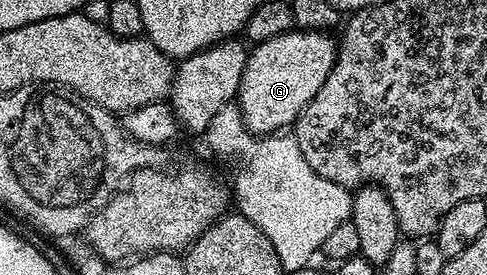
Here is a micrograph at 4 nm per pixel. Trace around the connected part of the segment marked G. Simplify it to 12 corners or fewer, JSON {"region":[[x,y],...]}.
{"region":[[328,31],[249,51],[235,100],[247,131],[292,128],[337,60]]}

